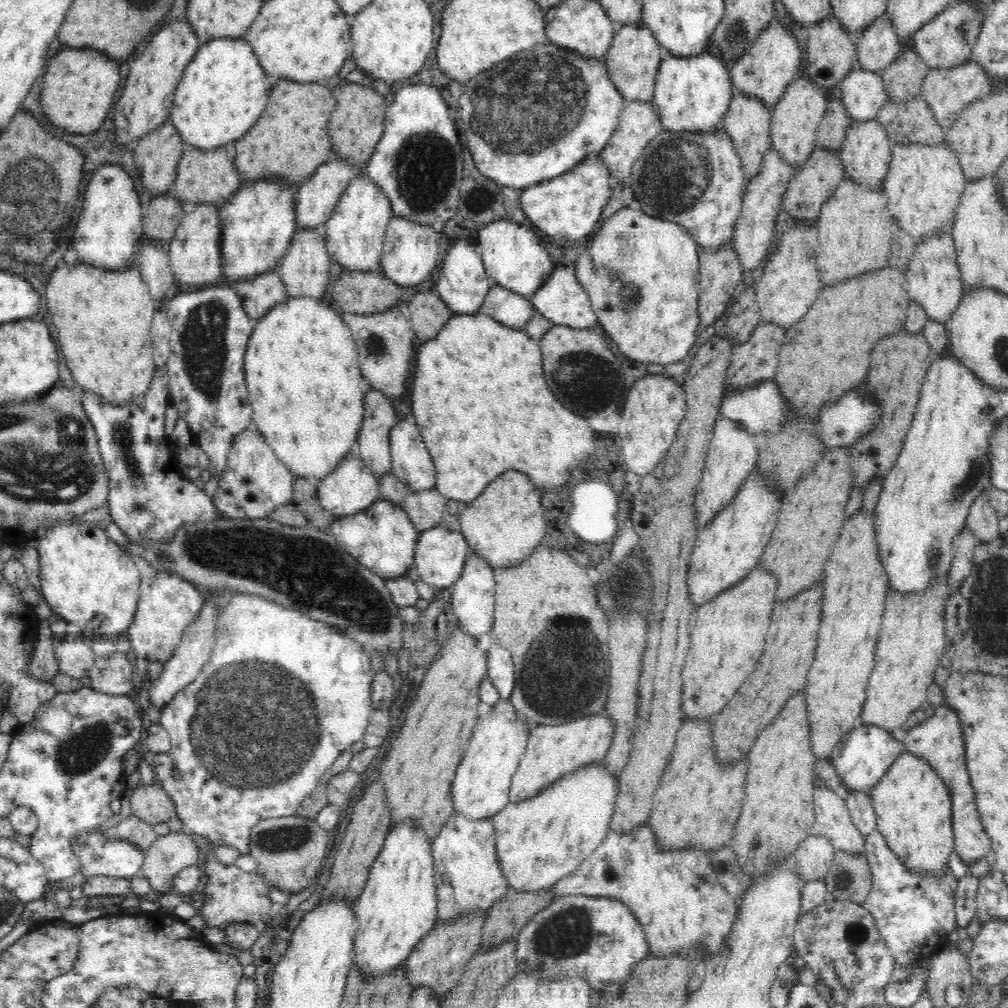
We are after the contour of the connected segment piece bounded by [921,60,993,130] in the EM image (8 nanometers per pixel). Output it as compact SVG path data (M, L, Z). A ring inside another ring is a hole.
M970 60L955 67L929 68L922 81L921 94L930 105L938 124L948 130L968 104L992 92L992 85L993 80L988 73L978 63Z

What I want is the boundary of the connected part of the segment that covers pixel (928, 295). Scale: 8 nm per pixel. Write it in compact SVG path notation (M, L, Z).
M950 229L932 233L917 243L915 252L904 271L908 282L908 300L924 309L929 320L947 325L965 293L961 273L957 264L956 247Z

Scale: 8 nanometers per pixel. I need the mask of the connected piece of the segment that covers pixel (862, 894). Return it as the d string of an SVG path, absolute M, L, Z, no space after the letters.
M836 850L824 881L831 898L862 904L873 888L873 875L865 853Z

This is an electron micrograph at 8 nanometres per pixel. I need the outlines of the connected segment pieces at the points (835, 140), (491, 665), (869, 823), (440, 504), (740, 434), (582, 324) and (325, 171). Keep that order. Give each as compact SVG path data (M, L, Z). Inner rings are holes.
M830 97L827 102L828 112L819 122L817 130L817 146L828 151L839 152L840 143L846 136L852 117L844 109L841 99Z
M495 639L492 644L494 646L488 650L488 676L498 689L501 700L507 701L516 686L516 678L514 678L516 670L514 670L510 652L502 648L502 645Z
M848 792L845 804L851 815L851 821L856 825L856 828L864 836L872 834L872 831L877 828L877 820L871 796L868 792Z
M434 488L410 492L403 509L416 529L425 531L440 526L446 504L447 498Z
M718 418L713 426L713 435L707 446L702 478L696 486L694 500L698 528L705 527L725 506L731 503L744 479L755 469L758 447L754 435L737 421Z
M559 264L548 275L544 285L530 296L532 306L541 316L553 323L553 325L566 326L574 329L594 329L597 324L597 315L592 310L592 303L586 290L577 280L574 270Z
M333 155L330 160L320 164L310 178L298 186L294 204L297 228L321 229L344 194L348 183L359 174L354 163L350 163L338 155Z

